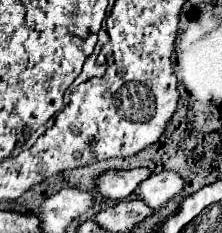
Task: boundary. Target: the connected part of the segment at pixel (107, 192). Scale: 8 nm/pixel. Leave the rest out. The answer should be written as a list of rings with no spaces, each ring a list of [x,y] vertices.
[[[130,169],[130,171],[104,171],[96,177],[96,193],[106,199],[124,199],[128,197],[140,181],[150,175],[148,169]]]

